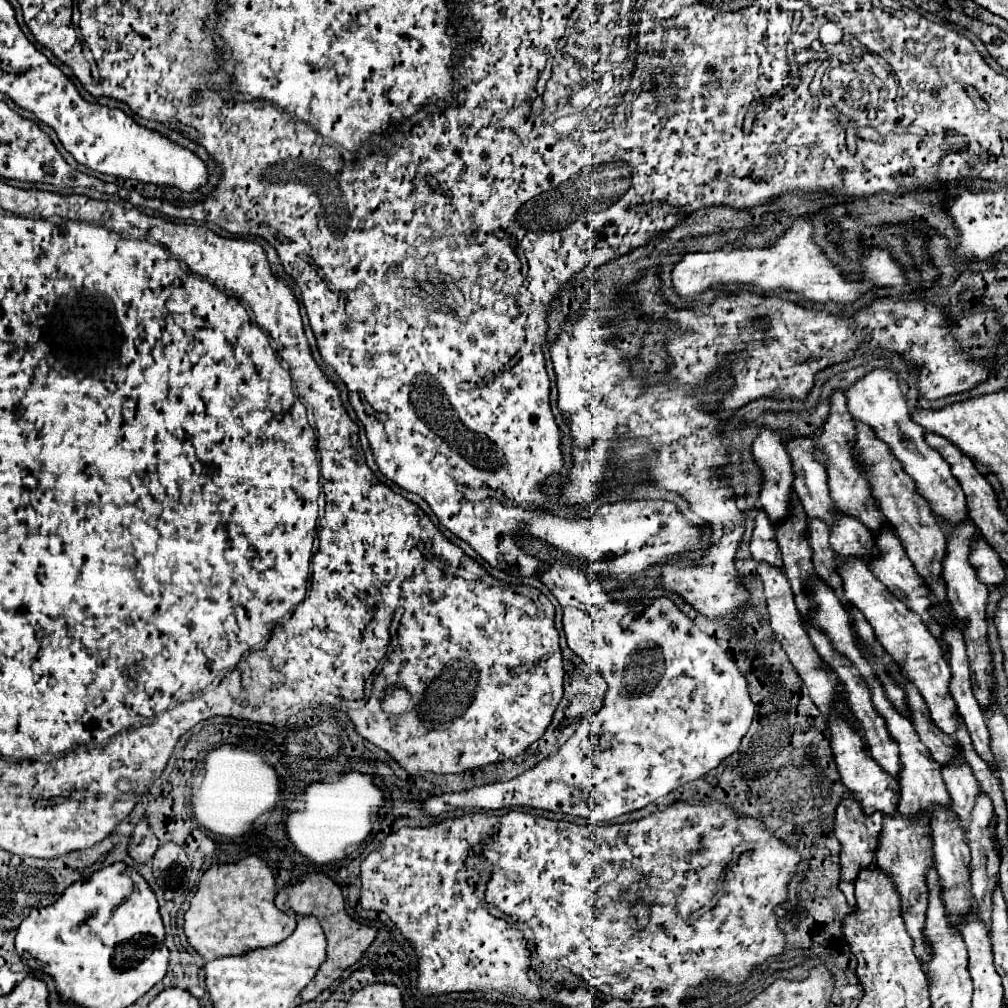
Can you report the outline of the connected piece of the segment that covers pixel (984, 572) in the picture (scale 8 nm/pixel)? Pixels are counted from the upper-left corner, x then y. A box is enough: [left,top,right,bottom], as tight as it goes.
[970,531,1006,587]

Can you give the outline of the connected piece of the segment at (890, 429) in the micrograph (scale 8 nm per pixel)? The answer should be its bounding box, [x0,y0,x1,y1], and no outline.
[846,369,968,523]

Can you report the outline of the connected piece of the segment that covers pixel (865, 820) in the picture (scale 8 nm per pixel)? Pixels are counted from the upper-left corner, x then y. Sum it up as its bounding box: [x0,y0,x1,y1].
[834,793,882,907]

